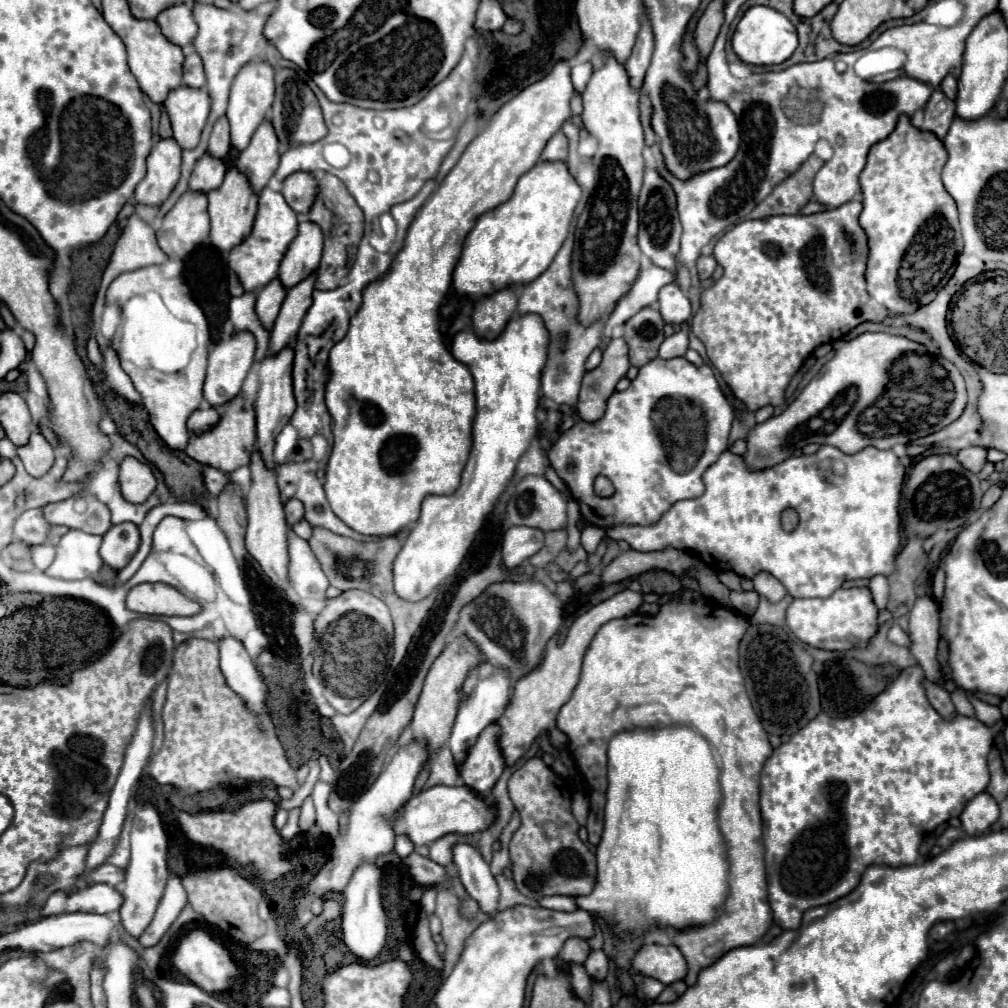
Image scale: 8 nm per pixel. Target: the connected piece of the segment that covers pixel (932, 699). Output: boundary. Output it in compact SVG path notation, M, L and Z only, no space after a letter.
M928 678L922 680L922 686L924 686L924 690L926 690L928 702L938 710L940 716L944 716L944 718L956 716L956 710L954 710L954 704L952 704L952 700L950 700L950 694L948 694L942 686L938 686L936 682L932 682L932 680L928 680Z

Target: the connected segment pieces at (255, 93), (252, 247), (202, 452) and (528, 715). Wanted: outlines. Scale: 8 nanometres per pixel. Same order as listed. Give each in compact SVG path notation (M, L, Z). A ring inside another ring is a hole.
M246 62L230 90L230 104L228 104L228 120L230 120L230 136L232 136L232 146L236 150L244 150L248 146L248 140L252 138L252 132L258 128L258 124L266 118L270 106L274 100L274 68L268 62Z
M268 186L262 188L260 200L258 200L258 212L256 212L256 220L254 220L254 228L252 228L250 236L228 252L230 254L228 266L232 272L236 272L240 276L240 282L246 292L258 290L278 276L278 268L284 258L284 252L286 252L288 244L294 240L296 232L298 232L298 216L286 204L284 196L280 192L270 190Z
M240 394L234 396L230 402L226 402L222 408L218 408L218 412L220 420L212 428L200 434L190 434L186 454L200 464L208 464L230 474L236 468L246 466L250 462L250 454L254 452L254 440L256 440L256 412L254 404L242 398Z
M622 590L618 594L614 594L612 598L592 606L586 614L578 616L568 634L566 640L562 642L562 646L552 648L552 642L546 648L546 656L542 660L542 664L532 670L528 676L524 676L520 682L516 682L514 686L514 694L512 694L512 704L506 708L506 712L502 714L502 718L498 720L502 734L500 734L500 748L504 752L504 760L506 764L514 764L534 742L534 738L544 732L544 730L552 730L552 744L556 748L564 748L566 744L566 736L564 732L560 732L556 728L556 716L558 710L570 700L572 690L578 684L580 678L580 668L582 668L582 658L594 638L594 634L598 632L598 628L614 618L626 618L632 616L638 608L642 606L642 594L640 592L632 592L632 590Z

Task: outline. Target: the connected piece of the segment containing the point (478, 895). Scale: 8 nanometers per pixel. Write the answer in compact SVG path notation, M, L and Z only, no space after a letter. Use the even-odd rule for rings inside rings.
M458 842L452 846L452 856L466 892L480 904L482 912L494 914L498 910L498 884L480 850L472 844Z

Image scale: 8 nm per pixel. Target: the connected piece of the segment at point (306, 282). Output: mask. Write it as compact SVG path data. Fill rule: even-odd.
M312 272L308 278L304 278L302 282L298 282L288 290L286 300L280 308L280 314L270 332L270 350L268 350L270 354L280 352L284 346L294 342L296 332L302 324L302 318L312 304L314 282L316 282L316 272Z

